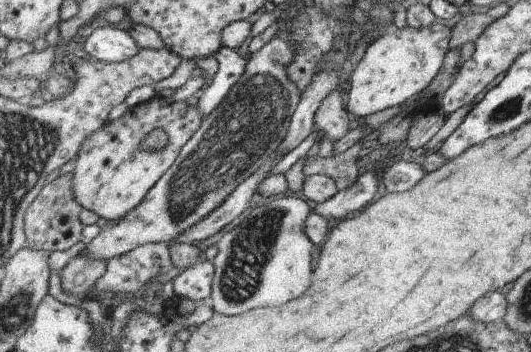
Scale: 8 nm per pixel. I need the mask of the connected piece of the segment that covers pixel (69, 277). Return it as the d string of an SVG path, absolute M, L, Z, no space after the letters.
M79 253L62 268L60 274L62 290L77 297L85 296L105 275L105 271L107 271L105 261L91 259Z

